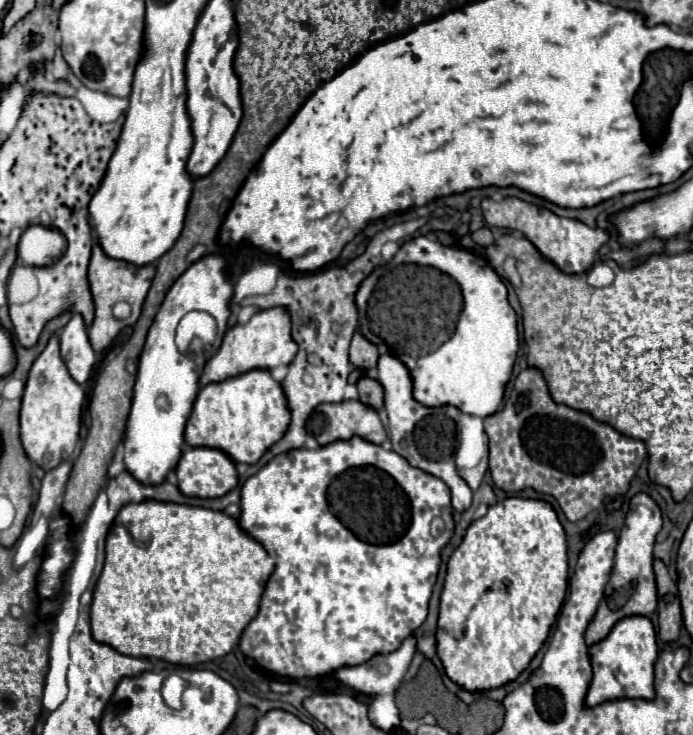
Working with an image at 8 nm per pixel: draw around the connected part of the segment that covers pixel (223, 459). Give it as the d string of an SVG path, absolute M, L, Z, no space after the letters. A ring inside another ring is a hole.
M190 448L176 466L178 488L186 496L218 498L236 488L234 460L218 448Z

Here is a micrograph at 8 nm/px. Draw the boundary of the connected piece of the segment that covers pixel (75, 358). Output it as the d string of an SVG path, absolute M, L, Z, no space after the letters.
M74 314L70 322L62 328L60 348L72 378L80 384L86 384L96 364L96 352L90 346L88 330L80 314Z

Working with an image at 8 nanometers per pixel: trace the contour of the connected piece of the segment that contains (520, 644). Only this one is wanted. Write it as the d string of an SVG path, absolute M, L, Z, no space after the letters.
M504 498L496 504L492 504L486 512L486 516L478 518L466 532L462 544L454 550L454 554L448 560L448 574L440 598L440 618L438 618L438 630L436 630L436 640L438 640L438 656L446 668L446 674L460 684L466 690L488 690L488 688L498 688L510 680L514 680L534 658L534 654L540 650L544 640L548 638L548 632L562 608L562 602L566 598L568 590L568 544L566 544L566 532L558 520L556 510L552 508L550 502L544 500L530 500L530 498Z

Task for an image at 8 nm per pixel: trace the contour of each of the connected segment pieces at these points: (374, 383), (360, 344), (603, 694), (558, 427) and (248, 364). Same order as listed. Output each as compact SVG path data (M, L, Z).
M362 376L358 380L358 392L360 392L360 400L376 410L382 408L382 384L376 378L370 376Z
M356 332L350 344L350 362L364 370L374 368L378 362L378 346L366 340L360 332Z
M626 616L598 644L590 646L594 678L586 696L588 706L614 698L654 698L654 662L658 658L656 630L648 616Z
M524 368L518 374L506 406L484 420L484 430L490 438L490 472L494 484L510 492L534 488L539 493L550 494L558 500L568 520L584 518L600 508L608 496L624 496L646 456L642 440L616 432L610 424L598 422L588 412L554 402L538 368Z
M284 306L258 310L244 326L236 324L236 326L226 330L222 346L218 348L218 352L204 366L200 384L206 386L210 382L222 382L226 378L244 374L244 372L254 370L254 368L272 370L276 366L290 364L294 360L296 352L298 352L298 344L292 338L292 320L290 320L288 310Z

